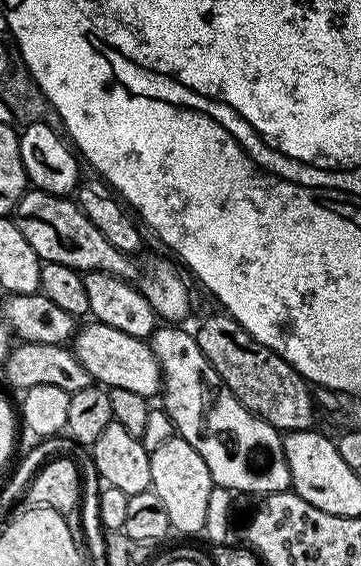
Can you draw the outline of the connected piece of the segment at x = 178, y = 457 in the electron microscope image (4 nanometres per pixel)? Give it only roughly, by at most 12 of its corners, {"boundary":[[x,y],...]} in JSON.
{"boundary":[[175,435],[150,454],[150,489],[177,533],[204,530],[216,488]]}

